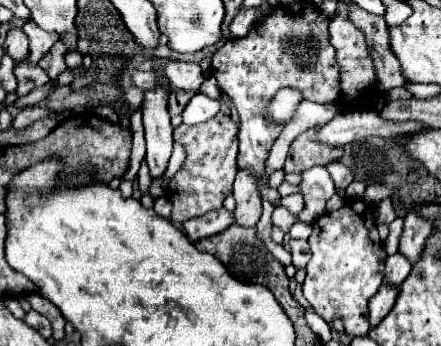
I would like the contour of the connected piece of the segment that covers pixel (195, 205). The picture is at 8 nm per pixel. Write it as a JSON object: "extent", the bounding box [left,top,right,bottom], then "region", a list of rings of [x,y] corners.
{"extent":[167,113,237,225],"region":[[[217,113],[213,119],[199,125],[181,123],[175,129],[175,141],[179,141],[187,151],[187,159],[181,171],[167,187],[169,199],[173,203],[169,219],[175,225],[183,225],[189,219],[223,209],[223,201],[227,195],[231,195],[233,179],[237,173],[237,131],[237,125],[225,113]]]}

